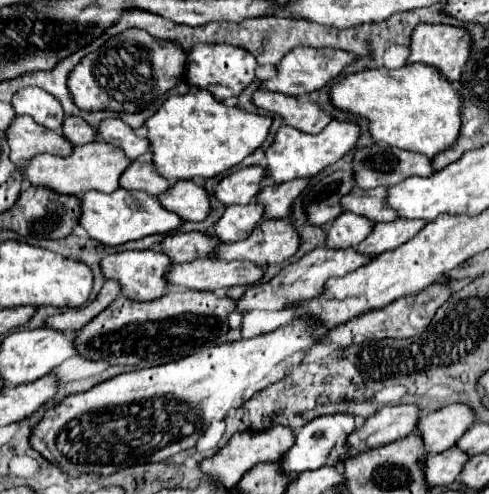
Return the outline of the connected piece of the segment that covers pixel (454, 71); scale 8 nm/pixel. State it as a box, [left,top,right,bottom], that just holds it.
[406,24,470,82]

